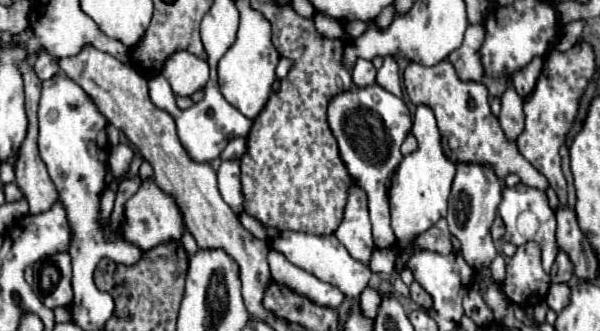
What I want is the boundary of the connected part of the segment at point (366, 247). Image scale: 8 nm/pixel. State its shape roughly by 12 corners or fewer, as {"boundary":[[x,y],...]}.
{"boundary":[[348,192],[334,236],[350,256],[370,264],[374,252],[366,194]]}

